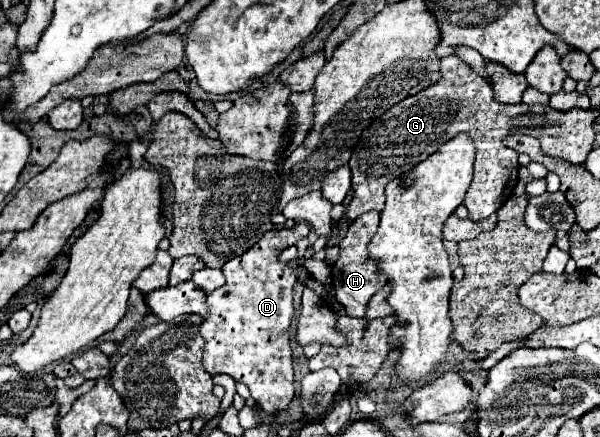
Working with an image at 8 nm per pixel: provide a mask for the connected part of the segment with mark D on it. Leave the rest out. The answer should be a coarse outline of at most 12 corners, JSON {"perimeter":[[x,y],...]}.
{"perimeter":[[308,224],[266,232],[206,294],[204,368],[266,414],[296,392],[296,274],[276,256]]}

